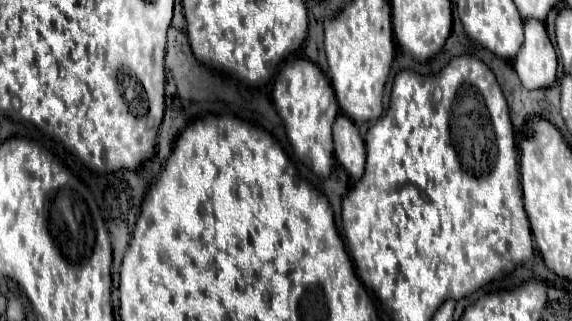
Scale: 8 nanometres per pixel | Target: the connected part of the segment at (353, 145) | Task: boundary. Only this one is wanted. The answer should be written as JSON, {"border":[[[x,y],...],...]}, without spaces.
{"border":[[[343,114],[337,116],[333,126],[333,140],[339,164],[349,172],[353,180],[359,180],[359,176],[363,176],[363,160],[367,160],[367,148],[351,118]]]}

